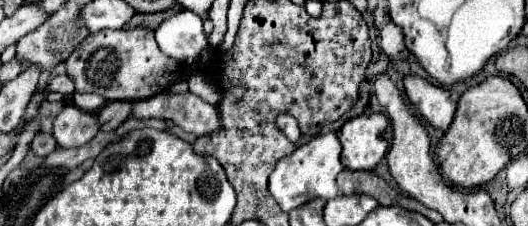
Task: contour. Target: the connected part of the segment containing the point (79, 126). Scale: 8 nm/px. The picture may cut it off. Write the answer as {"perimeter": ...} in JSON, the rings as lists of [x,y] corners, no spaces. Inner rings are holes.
{"perimeter":[[[67,105],[55,117],[53,137],[61,147],[81,147],[97,135],[99,127],[101,123],[95,113],[81,111],[75,105]]]}

